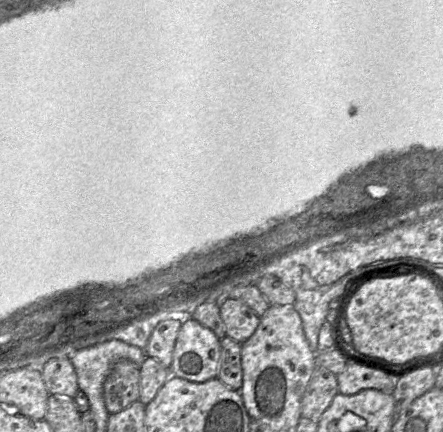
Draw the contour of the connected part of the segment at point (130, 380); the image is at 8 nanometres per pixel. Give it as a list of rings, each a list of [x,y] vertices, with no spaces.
[[[126,359],[116,362],[104,381],[103,394],[110,414],[139,401],[140,366]]]

